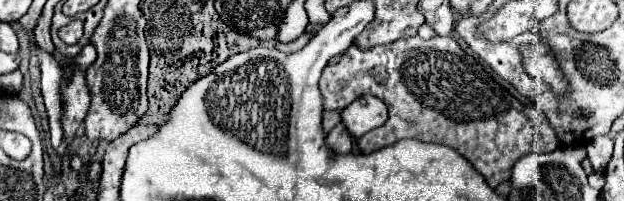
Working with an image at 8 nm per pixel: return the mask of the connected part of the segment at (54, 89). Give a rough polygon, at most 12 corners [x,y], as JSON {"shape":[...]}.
{"shape":[[37,47],[51,145],[65,155],[61,65]]}

